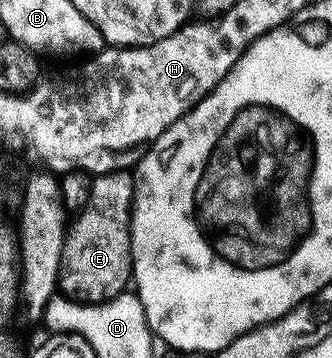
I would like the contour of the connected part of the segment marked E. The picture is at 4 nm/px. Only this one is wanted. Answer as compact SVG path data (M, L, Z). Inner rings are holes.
M129 171L106 172L91 179L87 204L73 217L65 231L57 287L67 300L102 304L127 291L132 280L130 213L133 206L134 177Z

